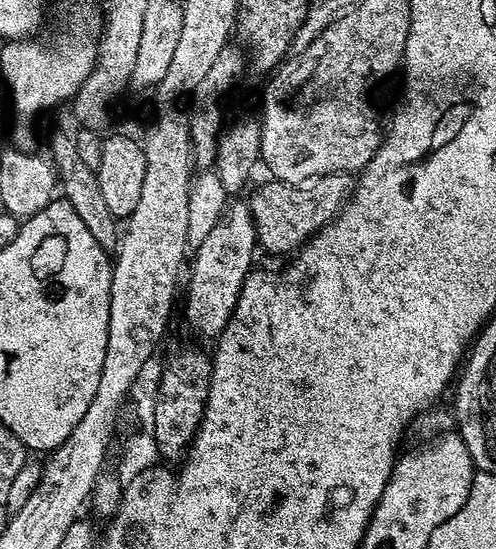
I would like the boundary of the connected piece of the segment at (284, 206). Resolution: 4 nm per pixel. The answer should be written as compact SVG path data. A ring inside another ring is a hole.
M328 173L322 177L312 178L312 185L313 189L308 189L310 186L305 183L292 185L286 181L269 179L266 185L261 185L254 191L253 198L248 198L247 204L257 232L257 244L262 250L265 248L269 253L290 252L289 254L300 250L314 233L318 233L324 225L328 225L341 212L345 201L352 196L356 188L356 180L350 173Z

